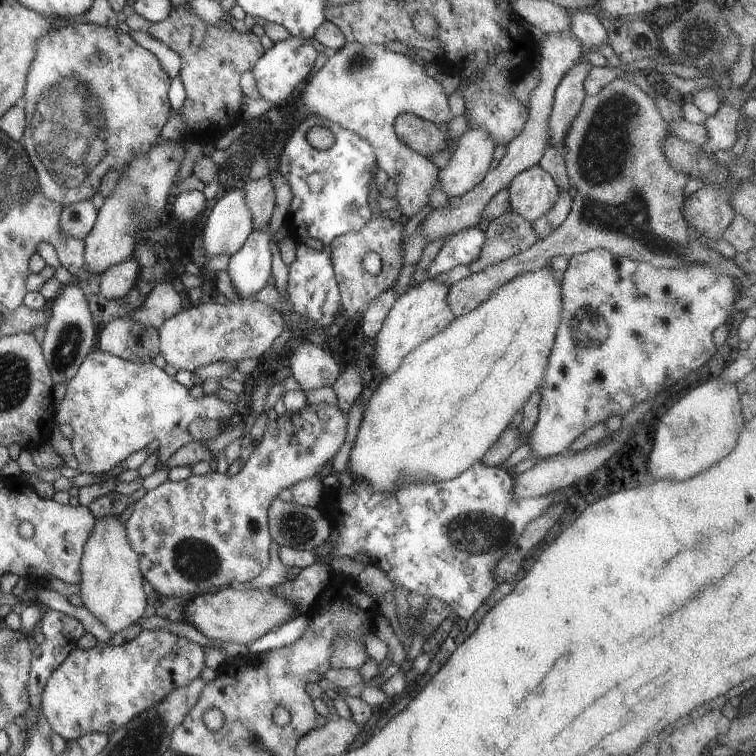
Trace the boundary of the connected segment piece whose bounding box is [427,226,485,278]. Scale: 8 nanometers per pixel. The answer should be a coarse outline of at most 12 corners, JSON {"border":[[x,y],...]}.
{"border":[[476,227],[448,237],[428,278],[470,265],[481,255],[485,232]]}

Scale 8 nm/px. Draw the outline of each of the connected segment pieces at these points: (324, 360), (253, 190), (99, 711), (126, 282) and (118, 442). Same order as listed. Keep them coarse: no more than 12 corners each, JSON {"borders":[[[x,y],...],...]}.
{"borders":[[[292,341],[290,368],[304,392],[341,375],[324,346]],[[269,175],[242,189],[253,230],[270,222],[275,197]],[[159,629],[77,646],[41,709],[65,741],[111,735],[200,677],[203,648]],[[134,258],[101,274],[99,295],[123,297],[134,286]],[[91,350],[54,423],[70,424],[78,470],[102,474],[159,441],[147,490],[198,417],[236,403],[154,363]]]}

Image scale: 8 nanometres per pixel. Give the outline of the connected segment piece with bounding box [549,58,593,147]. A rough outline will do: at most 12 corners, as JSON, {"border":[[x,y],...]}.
{"border":[[580,58],[556,87],[549,116],[555,147],[578,118],[592,67]]}

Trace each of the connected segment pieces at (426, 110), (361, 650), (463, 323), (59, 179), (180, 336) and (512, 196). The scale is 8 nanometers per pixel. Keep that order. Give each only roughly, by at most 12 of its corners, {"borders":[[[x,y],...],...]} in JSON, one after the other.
{"borders":[[[347,42],[307,82],[297,112],[366,139],[397,181],[394,215],[430,206],[439,168],[395,120],[451,118],[414,55]],[[337,636],[331,666],[360,669],[369,657],[364,643]],[[514,277],[409,352],[345,473],[479,461],[543,382],[563,288]],[[118,27],[35,44],[25,146],[91,200],[169,119],[170,75]],[[260,301],[204,302],[159,328],[159,349],[194,373],[259,358],[286,329]],[[539,164],[519,172],[509,205],[528,222],[558,200],[558,185]]]}

